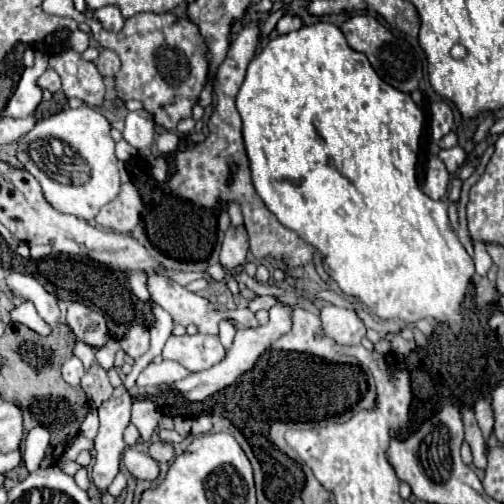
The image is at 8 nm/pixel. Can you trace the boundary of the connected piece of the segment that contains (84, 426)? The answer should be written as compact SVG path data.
M92 406L89 413L85 417L80 426L81 434L84 436L96 435L99 429L99 418L97 408Z

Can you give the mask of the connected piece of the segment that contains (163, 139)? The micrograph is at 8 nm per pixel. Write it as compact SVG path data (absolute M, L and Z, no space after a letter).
M162 132L162 134L158 136L156 146L158 146L158 150L166 156L166 154L176 152L178 142L180 142L180 138L178 138L178 134L176 134L176 132Z

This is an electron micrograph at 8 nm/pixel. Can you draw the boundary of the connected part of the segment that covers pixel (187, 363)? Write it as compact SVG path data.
M194 334L194 336L170 336L164 352L164 358L180 362L184 368L192 372L200 372L204 368L210 368L218 364L224 358L224 348L216 336L208 334Z

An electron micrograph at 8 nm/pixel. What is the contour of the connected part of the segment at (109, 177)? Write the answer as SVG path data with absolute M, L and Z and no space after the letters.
M90 106L76 110L66 108L40 120L26 136L20 138L18 160L42 184L44 198L64 214L94 220L102 206L112 202L120 192L120 176L114 156L114 140L108 120Z

